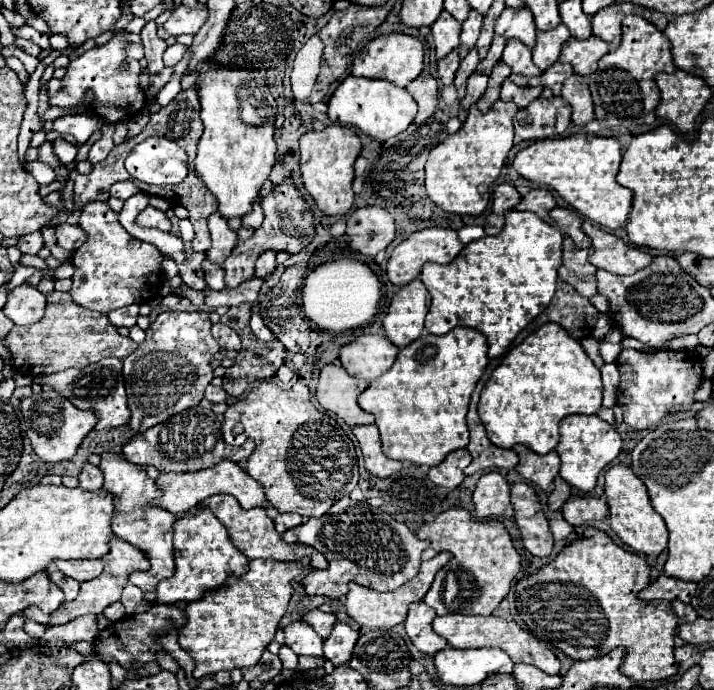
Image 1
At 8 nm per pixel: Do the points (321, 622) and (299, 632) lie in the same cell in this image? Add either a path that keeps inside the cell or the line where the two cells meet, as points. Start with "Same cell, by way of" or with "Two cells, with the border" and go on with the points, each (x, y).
Two cells, with the border (302, 620), (305, 623), (311, 625), (311, 627), (313, 627), (313, 629), (315, 630), (315, 633), (318, 633), (324, 640)

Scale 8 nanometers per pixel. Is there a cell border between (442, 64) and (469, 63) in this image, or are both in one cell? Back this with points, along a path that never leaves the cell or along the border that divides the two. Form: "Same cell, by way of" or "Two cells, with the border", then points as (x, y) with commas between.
Two cells, with the border (453, 84), (457, 69), (460, 65), (460, 59)

